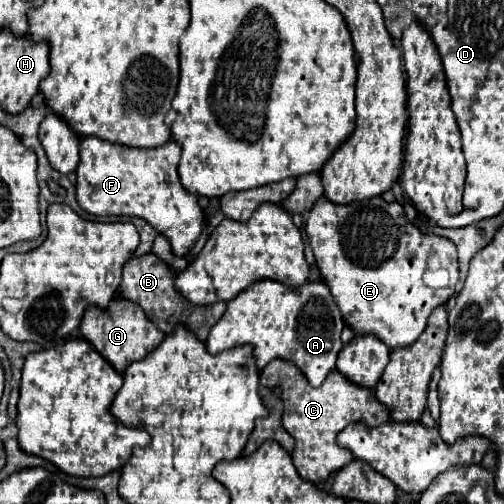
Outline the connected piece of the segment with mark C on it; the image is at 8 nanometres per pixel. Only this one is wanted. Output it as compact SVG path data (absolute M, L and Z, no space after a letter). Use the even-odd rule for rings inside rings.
M272 361L260 373L260 385L270 389L280 389L280 399L284 403L282 427L294 437L296 447L292 453L296 471L304 481L322 483L330 473L342 469L352 461L344 449L336 445L336 435L350 423L364 423L366 427L378 427L388 421L388 409L376 403L374 391L358 387L346 381L338 371L332 371L320 387L308 385L306 377L286 361Z

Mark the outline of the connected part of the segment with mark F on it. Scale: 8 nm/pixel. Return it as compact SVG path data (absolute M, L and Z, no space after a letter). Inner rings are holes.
M96 137L80 139L80 163L76 169L76 199L92 215L140 217L170 241L172 253L186 257L204 229L204 213L198 197L192 197L176 177L180 145L168 141L156 149L128 149L108 145Z

